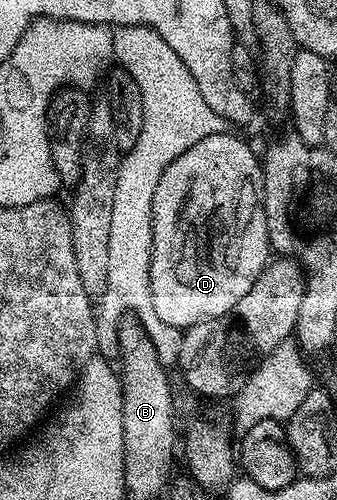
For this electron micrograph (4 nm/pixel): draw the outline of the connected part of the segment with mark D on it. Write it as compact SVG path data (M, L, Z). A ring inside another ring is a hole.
M228 131L213 133L184 150L159 178L153 206L150 286L155 312L165 324L186 329L200 320L227 314L263 274L271 259L267 218L263 211L262 161L237 136Z

